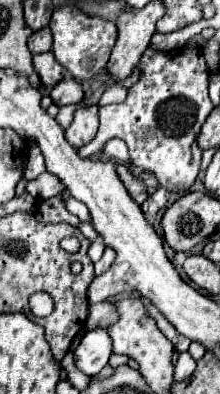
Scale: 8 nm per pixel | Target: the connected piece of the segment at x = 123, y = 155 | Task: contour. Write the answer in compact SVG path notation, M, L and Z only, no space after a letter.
M113 138L109 140L104 150L101 152L101 155L108 156L108 159L115 157L117 163L129 163L131 164L129 151L125 142L119 138Z

